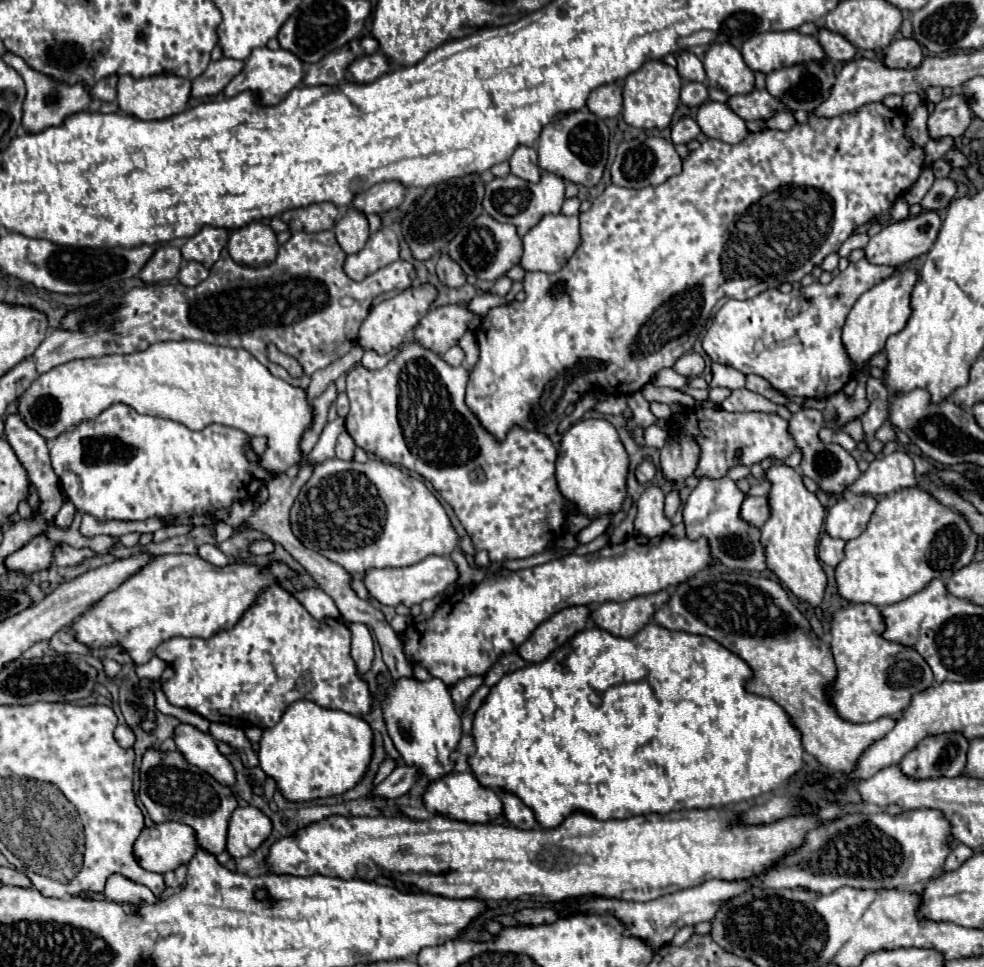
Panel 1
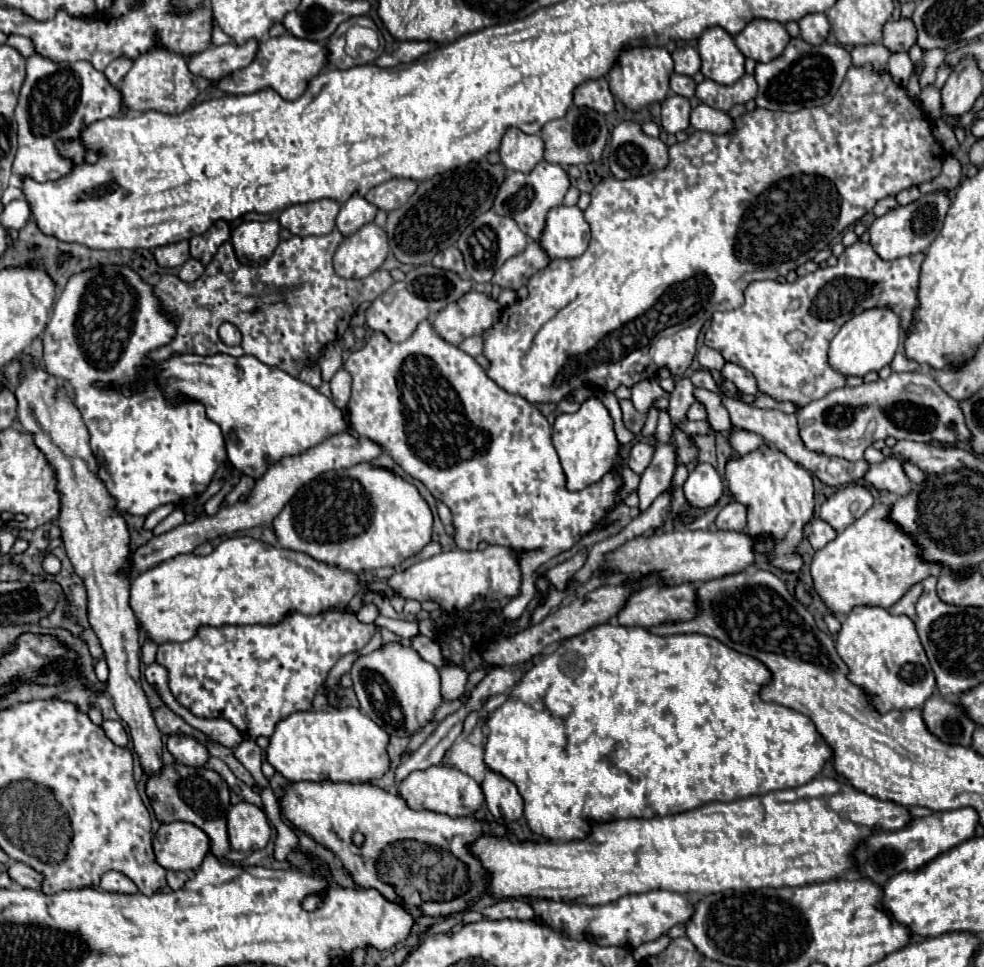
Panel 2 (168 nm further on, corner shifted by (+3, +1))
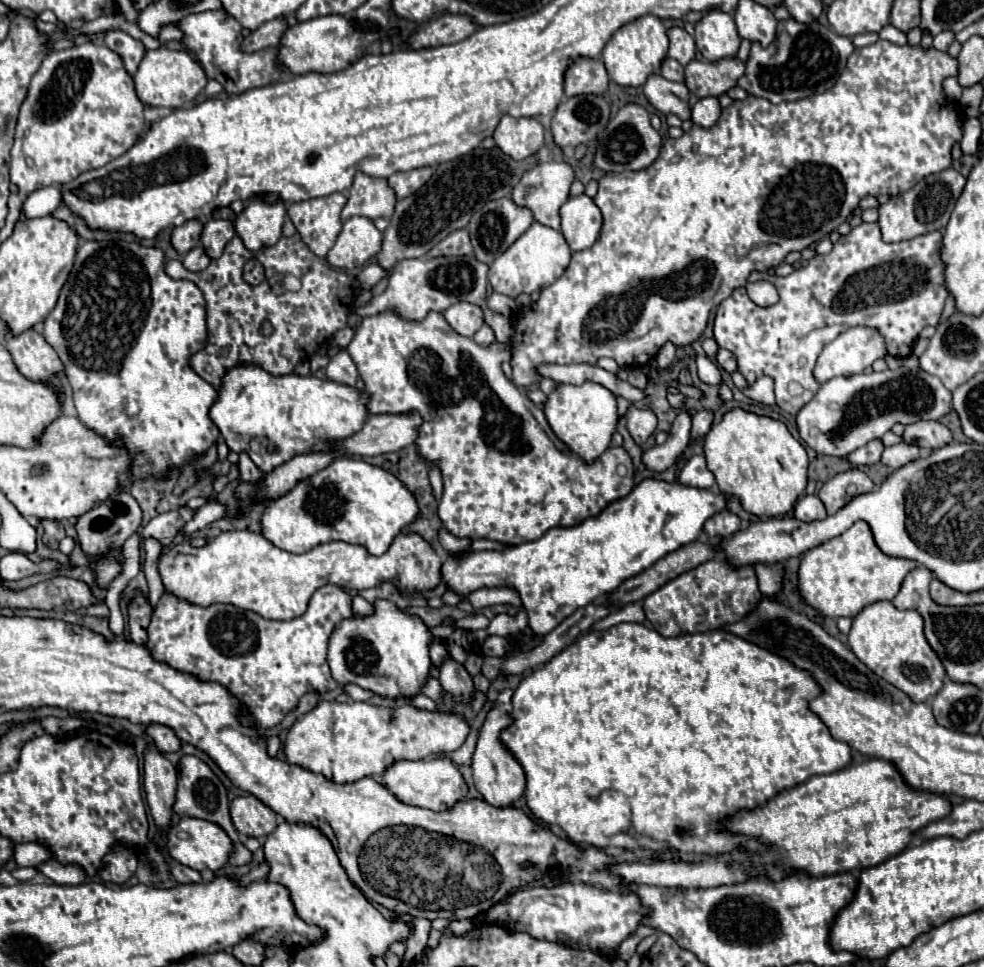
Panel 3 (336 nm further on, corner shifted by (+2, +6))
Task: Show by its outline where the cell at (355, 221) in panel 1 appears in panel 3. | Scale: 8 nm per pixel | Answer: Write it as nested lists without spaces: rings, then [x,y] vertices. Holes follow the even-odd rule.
[[[356,172],[354,184],[348,190],[348,202],[342,210],[342,220],[352,216],[364,216],[376,220],[380,216],[390,218],[394,212],[396,196],[384,178],[370,178]]]

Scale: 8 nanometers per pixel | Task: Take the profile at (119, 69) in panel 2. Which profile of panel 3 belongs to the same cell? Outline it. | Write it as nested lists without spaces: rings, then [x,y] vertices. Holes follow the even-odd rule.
[[[120,30],[106,32],[104,42],[110,50],[114,50],[122,58],[126,72],[132,76],[136,72],[142,56],[144,56],[144,52],[146,52],[144,44],[132,36],[128,36],[126,32],[120,32]]]

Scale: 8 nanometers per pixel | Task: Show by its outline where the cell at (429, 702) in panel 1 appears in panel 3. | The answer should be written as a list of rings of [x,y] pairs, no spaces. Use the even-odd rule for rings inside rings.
[[[376,600],[374,608],[376,612],[372,616],[356,616],[336,626],[336,630],[330,636],[330,644],[328,644],[328,664],[338,684],[344,686],[348,682],[354,682],[362,686],[364,690],[378,694],[382,700],[388,700],[392,706],[398,706],[400,702],[422,694],[422,686],[428,682],[430,668],[432,668],[430,656],[428,656],[428,644],[432,642],[432,634],[422,624],[420,618],[400,612],[388,600]]]

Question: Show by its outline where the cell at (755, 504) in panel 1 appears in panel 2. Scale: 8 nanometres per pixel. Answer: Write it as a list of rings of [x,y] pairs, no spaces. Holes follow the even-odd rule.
[[[729,503],[725,505],[715,519],[715,527],[717,529],[727,529],[727,531],[743,531],[747,523],[747,515],[745,515],[745,507],[741,507],[741,503]]]

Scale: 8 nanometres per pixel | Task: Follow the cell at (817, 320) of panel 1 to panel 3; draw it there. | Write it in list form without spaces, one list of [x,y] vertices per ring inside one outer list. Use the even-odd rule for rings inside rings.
[[[862,222],[852,228],[850,234],[840,236],[830,254],[816,254],[808,266],[794,270],[786,278],[752,272],[748,282],[772,282],[780,300],[770,308],[760,308],[748,298],[746,288],[736,288],[716,310],[714,340],[720,348],[736,356],[738,370],[750,384],[764,374],[774,376],[778,406],[796,414],[818,392],[820,386],[812,374],[816,360],[822,348],[840,332],[858,324],[874,326],[884,336],[888,354],[904,358],[912,352],[920,330],[938,324],[948,298],[944,288],[944,264],[938,256],[940,244],[940,232],[930,232],[924,238],[912,238],[908,242],[886,244],[880,238],[876,222]]]

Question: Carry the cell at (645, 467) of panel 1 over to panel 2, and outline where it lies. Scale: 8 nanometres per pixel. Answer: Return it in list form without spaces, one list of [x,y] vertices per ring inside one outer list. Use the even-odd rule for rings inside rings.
[[[637,441],[631,449],[631,455],[629,455],[629,467],[635,471],[635,473],[643,473],[645,467],[649,465],[649,459],[653,457],[653,447],[649,443],[641,443]]]

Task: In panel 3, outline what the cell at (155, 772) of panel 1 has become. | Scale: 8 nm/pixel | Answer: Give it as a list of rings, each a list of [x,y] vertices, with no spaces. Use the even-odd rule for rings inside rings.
[[[182,756],[178,766],[178,790],[176,790],[176,802],[172,806],[172,810],[178,816],[192,816],[192,818],[202,818],[202,820],[210,820],[214,824],[218,824],[220,828],[226,830],[226,834],[230,836],[234,850],[230,852],[230,864],[232,866],[242,866],[248,864],[252,860],[252,854],[244,848],[244,844],[238,838],[238,832],[232,826],[232,818],[228,812],[228,792],[224,788],[224,784],[220,782],[220,778],[210,770],[210,766],[206,762],[202,762],[196,756]]]

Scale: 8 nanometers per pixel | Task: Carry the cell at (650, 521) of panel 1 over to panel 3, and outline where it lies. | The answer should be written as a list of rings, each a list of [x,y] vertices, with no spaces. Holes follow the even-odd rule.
[[[680,410],[676,416],[670,436],[662,446],[652,446],[642,454],[642,462],[652,472],[664,472],[676,464],[676,460],[682,456],[684,448],[690,442],[690,414],[686,410]]]

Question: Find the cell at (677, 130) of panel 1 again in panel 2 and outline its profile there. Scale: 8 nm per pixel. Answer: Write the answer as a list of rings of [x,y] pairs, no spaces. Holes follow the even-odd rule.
[[[669,95],[661,103],[661,125],[667,133],[685,131],[689,127],[689,113],[691,105],[687,97]]]

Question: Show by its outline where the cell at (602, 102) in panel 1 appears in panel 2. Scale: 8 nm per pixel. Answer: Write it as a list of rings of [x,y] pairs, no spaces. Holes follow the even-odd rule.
[[[605,77],[589,79],[581,85],[577,85],[573,93],[573,105],[577,107],[593,107],[601,113],[613,111],[613,95],[609,91],[609,83]]]

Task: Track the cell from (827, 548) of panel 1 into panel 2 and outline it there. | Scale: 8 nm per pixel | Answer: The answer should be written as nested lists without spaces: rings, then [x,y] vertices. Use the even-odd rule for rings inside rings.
[[[813,517],[807,525],[805,525],[805,537],[809,539],[809,543],[813,545],[813,549],[821,549],[825,547],[829,541],[833,541],[837,537],[835,529],[825,523],[823,519],[819,517]]]

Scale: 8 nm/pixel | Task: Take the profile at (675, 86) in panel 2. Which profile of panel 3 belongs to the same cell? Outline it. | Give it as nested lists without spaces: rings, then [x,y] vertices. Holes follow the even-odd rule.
[[[666,58],[662,62],[662,72],[660,72],[666,80],[672,82],[684,82],[684,66],[680,62],[676,62],[674,58]]]

